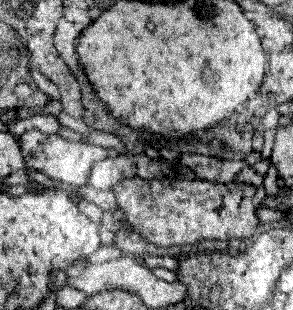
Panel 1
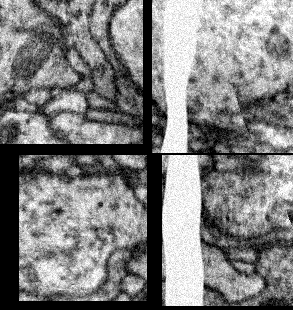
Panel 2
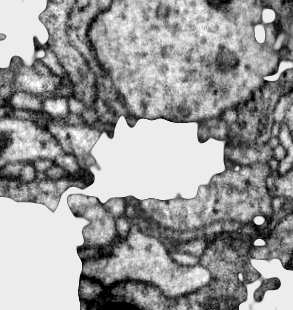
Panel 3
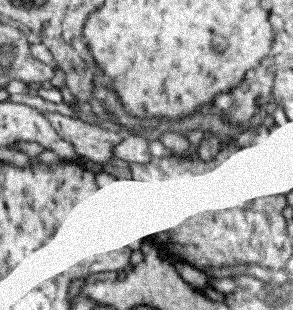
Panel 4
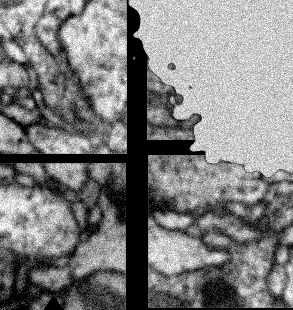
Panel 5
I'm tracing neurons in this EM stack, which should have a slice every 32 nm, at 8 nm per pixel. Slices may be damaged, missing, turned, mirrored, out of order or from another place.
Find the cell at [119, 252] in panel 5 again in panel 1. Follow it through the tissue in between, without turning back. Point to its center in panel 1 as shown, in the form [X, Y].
[126, 274]

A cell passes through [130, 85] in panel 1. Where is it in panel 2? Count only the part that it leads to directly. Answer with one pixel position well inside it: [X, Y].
[235, 36]

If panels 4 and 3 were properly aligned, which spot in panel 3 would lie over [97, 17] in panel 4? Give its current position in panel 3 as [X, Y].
[101, 22]

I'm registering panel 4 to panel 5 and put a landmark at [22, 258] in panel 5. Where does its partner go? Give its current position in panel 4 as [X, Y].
[72, 277]

